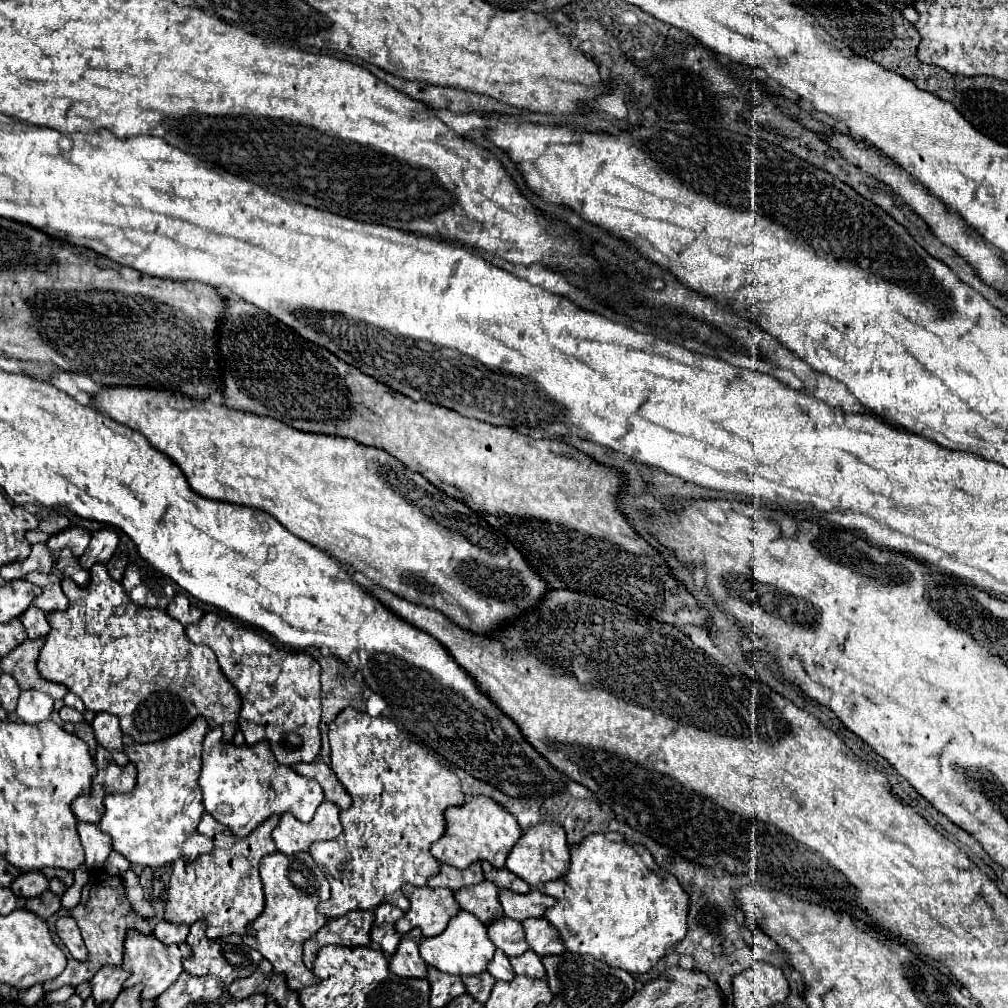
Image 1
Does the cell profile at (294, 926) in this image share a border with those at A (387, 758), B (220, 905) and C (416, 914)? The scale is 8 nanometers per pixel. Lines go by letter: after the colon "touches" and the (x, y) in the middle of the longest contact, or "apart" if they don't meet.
A: touches (326, 880)
B: touches (263, 891)
C: apart

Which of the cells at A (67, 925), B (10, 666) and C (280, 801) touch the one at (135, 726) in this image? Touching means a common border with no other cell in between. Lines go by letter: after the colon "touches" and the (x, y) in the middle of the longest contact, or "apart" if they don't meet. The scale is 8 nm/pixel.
A: apart
B: touches (43, 676)
C: touches (221, 731)

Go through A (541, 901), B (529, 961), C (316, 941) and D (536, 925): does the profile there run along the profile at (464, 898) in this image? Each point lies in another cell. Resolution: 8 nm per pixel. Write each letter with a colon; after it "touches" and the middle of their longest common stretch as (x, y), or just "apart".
A: touches (500, 903)
B: apart
C: apart
D: apart

